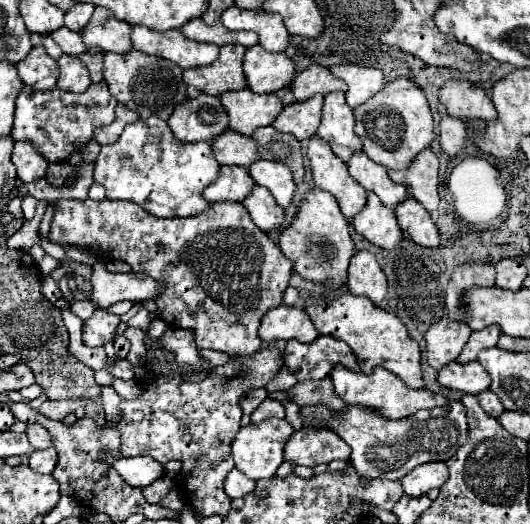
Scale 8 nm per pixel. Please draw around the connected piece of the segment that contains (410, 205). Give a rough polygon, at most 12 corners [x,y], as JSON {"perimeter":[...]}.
{"perimeter":[[418,200],[396,206],[400,228],[422,248],[438,248],[440,232]]}

